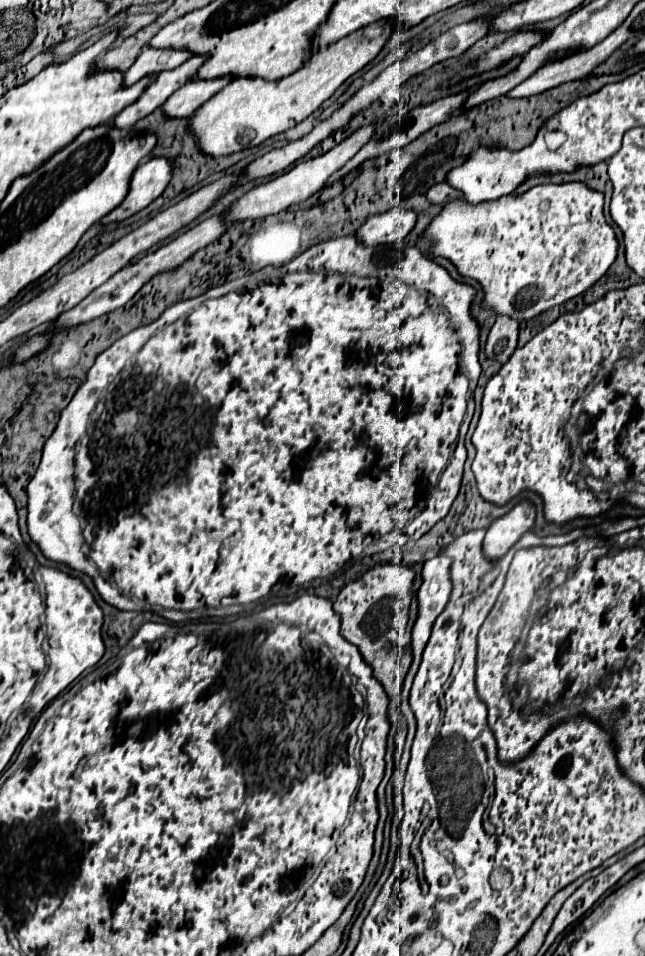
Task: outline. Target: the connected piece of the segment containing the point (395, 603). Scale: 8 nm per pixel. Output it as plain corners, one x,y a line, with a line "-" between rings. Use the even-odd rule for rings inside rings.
379,565
367,571
361,579
345,585
333,601
335,613
341,617
341,635
359,647
363,661
373,669
373,677
381,681
389,695
389,715
399,715
401,703
401,671
399,671
399,633
409,621
411,587
415,571
399,565

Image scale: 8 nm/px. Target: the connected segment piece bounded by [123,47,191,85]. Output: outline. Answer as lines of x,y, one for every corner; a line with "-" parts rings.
145,47
137,61
129,67
129,71
123,75
125,85
133,85
143,77
157,77
161,71
179,67
185,59
189,59
189,51
173,51
173,49
151,49

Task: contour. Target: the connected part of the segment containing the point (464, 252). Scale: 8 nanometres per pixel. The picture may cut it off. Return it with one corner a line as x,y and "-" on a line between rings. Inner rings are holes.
583,183
539,185
519,197
505,195
497,201
485,201
479,205
451,201
431,221
423,237
431,241
433,255
449,259
461,277
479,281
485,291
485,305
493,307
497,315
507,315
517,321
533,319
535,315
587,291
605,275
617,257
615,233
603,217
603,193
591,191

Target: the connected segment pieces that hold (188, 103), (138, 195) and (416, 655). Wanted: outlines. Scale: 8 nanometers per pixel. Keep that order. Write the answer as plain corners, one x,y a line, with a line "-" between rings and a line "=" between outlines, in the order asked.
223,77
219,81
189,81
177,93
173,93
163,103
163,113
169,119
183,119
191,117
207,99
211,99
219,89
223,89
231,79
=
165,157
145,159
141,165
137,165
129,183
129,195
121,205
117,205
109,215
101,219
101,225
125,221
127,217
145,209
151,201
155,201
171,179
171,173
173,173
171,165
173,161
=
439,555
423,565
423,585
417,593
419,599
419,617
413,627
413,667
411,673
417,671
417,665
421,663
423,649
429,641
433,621
441,615
441,605
449,603
451,597
451,577
449,577
449,557

